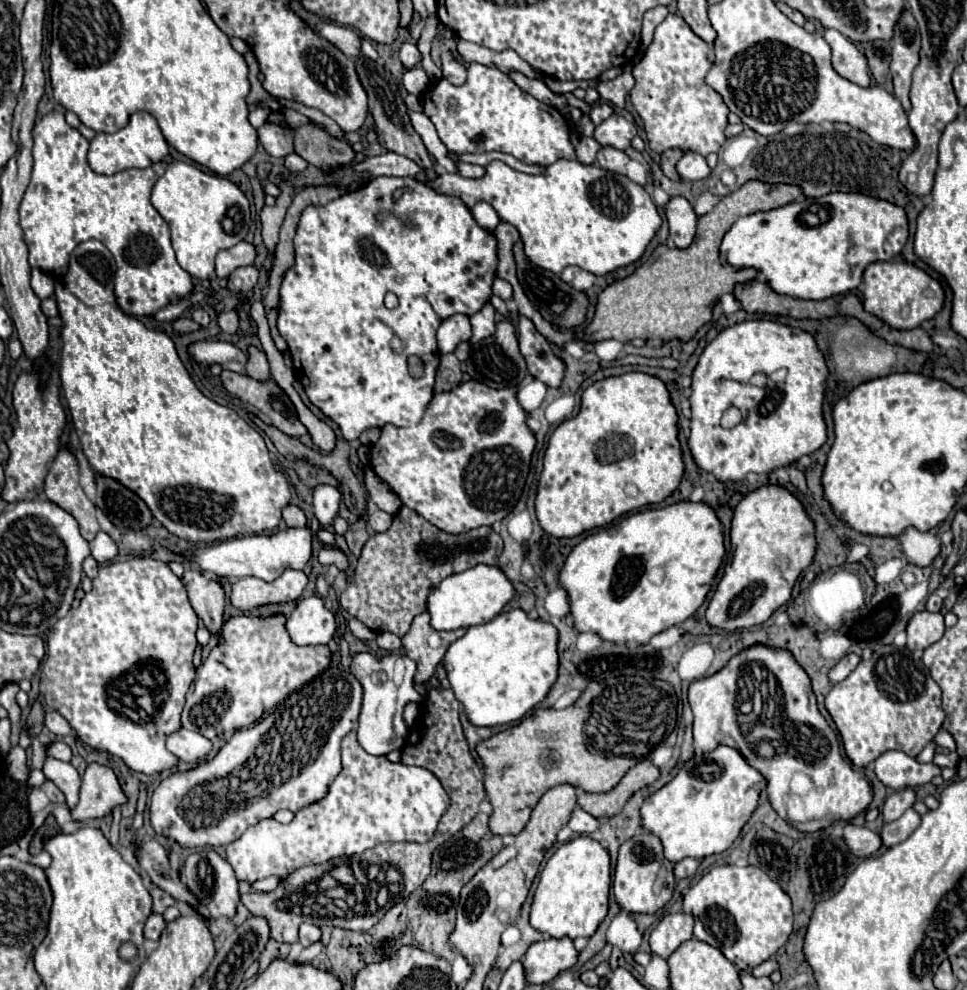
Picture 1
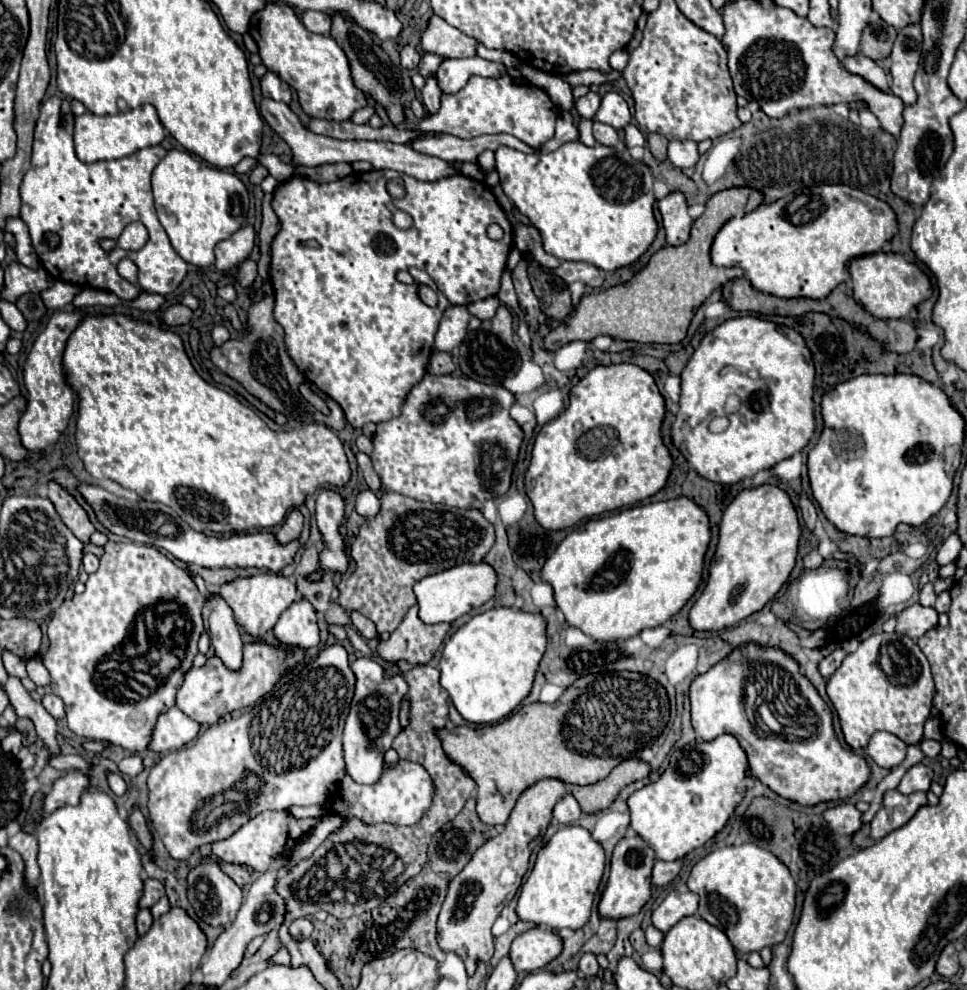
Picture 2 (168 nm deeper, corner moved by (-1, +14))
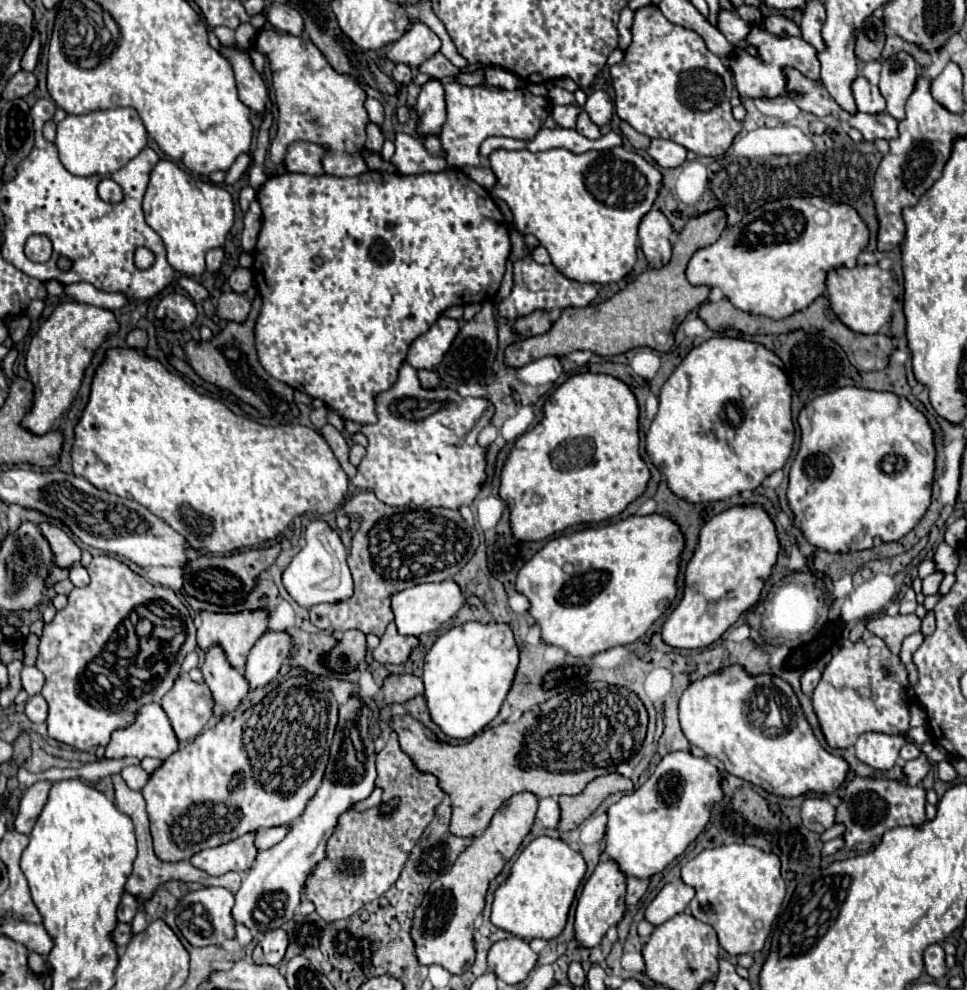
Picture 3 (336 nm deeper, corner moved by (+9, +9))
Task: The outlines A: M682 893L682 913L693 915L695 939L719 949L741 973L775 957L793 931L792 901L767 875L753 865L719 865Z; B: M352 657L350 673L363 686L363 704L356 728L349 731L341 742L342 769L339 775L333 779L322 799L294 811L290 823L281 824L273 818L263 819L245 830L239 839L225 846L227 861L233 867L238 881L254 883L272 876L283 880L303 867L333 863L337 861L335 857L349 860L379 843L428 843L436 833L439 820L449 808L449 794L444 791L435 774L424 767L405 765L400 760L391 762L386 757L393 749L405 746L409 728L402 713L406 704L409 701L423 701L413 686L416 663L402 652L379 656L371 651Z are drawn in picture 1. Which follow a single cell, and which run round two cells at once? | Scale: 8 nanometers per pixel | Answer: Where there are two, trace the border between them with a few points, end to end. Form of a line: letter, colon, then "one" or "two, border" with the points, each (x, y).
A: one
B: two, border (355, 729), (355, 737), (358, 743), (368, 753), (383, 754), (385, 756)

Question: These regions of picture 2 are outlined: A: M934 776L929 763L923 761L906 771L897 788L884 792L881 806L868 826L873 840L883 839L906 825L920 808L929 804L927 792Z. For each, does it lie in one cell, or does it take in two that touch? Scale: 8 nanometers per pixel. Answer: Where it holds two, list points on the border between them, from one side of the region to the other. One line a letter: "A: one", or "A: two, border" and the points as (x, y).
A: two, border (896, 788), (905, 794), (916, 790), (926, 792)

